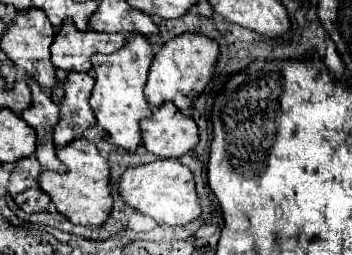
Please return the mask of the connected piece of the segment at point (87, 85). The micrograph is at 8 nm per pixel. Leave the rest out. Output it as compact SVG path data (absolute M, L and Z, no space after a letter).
M71 73L71 77L65 81L67 95L59 103L61 121L53 133L53 141L57 147L75 141L79 135L83 135L85 129L95 125L95 113L91 113L91 105L87 101L95 79L89 73Z

